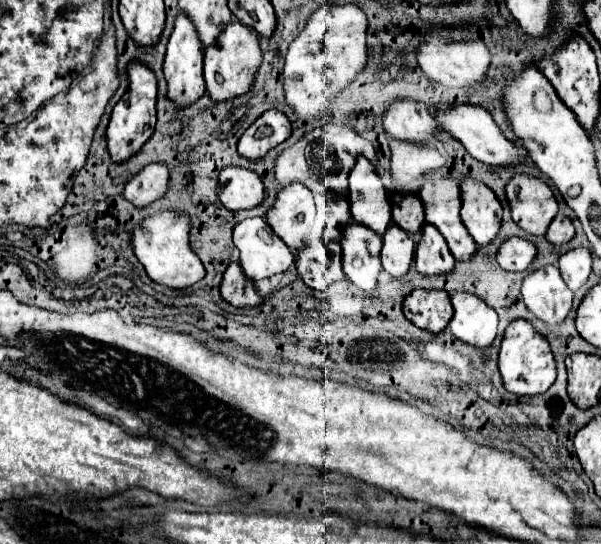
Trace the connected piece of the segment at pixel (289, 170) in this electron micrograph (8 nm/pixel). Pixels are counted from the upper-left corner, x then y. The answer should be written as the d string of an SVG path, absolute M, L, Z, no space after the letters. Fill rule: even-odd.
M328 124L324 128L308 130L296 144L286 148L276 160L276 178L282 184L288 180L298 180L306 184L312 192L324 190L340 190L346 194L348 172L354 166L354 156L366 156L372 164L376 164L376 150L370 142L366 142L358 132L354 132L348 124Z

